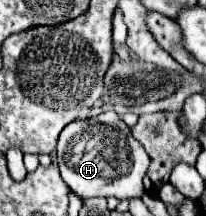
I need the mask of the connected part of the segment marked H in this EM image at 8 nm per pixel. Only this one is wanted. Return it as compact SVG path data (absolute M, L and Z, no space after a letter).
M104 112L98 118L68 124L58 138L56 152L62 180L84 200L92 196L140 198L146 194L142 180L146 176L150 158L140 142L132 138L130 128L118 118L116 112Z

